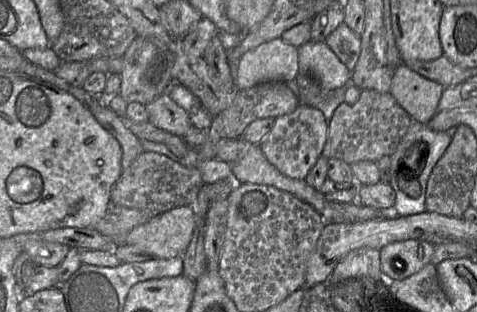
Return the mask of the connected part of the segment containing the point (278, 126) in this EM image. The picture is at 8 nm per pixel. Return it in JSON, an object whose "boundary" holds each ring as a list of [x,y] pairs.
{"boundary":[[[299,104],[293,112],[275,119],[271,130],[259,145],[267,160],[282,174],[304,180],[322,153],[327,130],[328,124],[319,109]]]}

